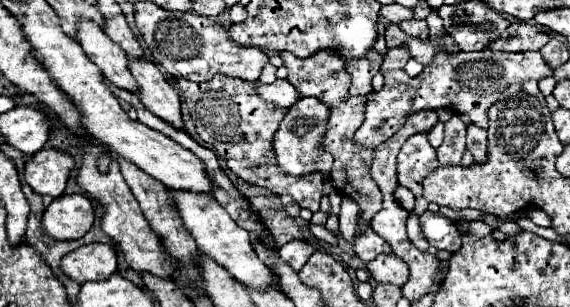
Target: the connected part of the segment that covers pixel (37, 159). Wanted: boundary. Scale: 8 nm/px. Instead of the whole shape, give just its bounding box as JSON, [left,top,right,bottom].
[25,148,75,198]

